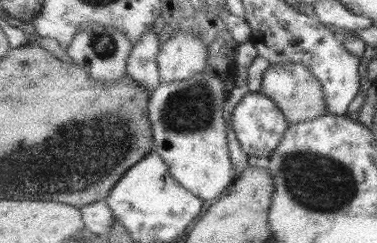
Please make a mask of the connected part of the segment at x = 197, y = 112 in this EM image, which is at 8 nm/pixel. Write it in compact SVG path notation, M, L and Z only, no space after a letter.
M205 70L188 80L162 81L149 104L155 151L164 158L173 177L206 204L220 199L234 183L223 110L227 99L224 87L220 77Z

